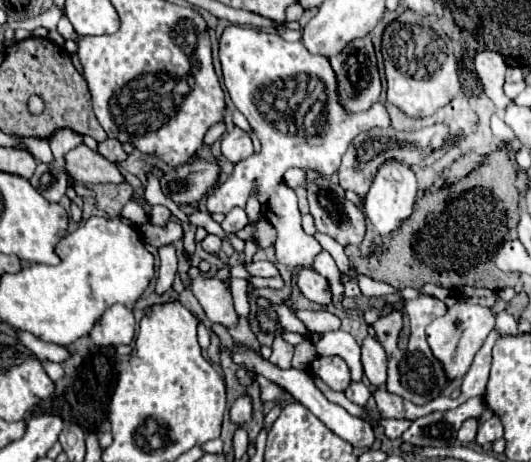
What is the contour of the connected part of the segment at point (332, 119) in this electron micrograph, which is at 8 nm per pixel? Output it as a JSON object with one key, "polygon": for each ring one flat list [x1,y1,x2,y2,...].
{"polygon":[[229,26,219,42,219,58,227,92,257,134,261,152,237,162,229,180,211,188,207,194,207,210,209,214,227,214,235,206,245,208,249,196,255,194,263,218,277,230,277,260,289,268,313,264,323,248,313,236,303,232,297,196,293,188,287,186,283,174,289,168,313,170,327,178,337,174,341,158,357,134,375,126,389,128,387,108,375,102,367,112,341,110,341,102,337,102,337,76,333,74,329,58,309,54,303,42,287,42,277,32]]}

